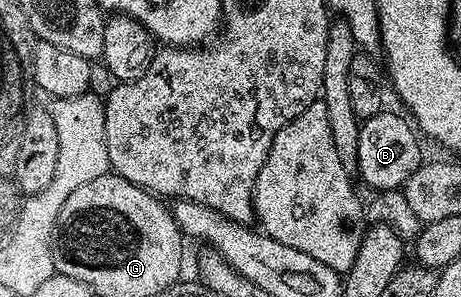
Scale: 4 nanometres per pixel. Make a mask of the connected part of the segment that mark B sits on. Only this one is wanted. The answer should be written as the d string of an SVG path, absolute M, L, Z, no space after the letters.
M402 112L399 113L378 113L360 124L357 139L357 177L373 189L372 191L398 190L407 184L413 171L417 171L424 164L425 156L423 157L423 149L419 146L420 134L416 126Z

